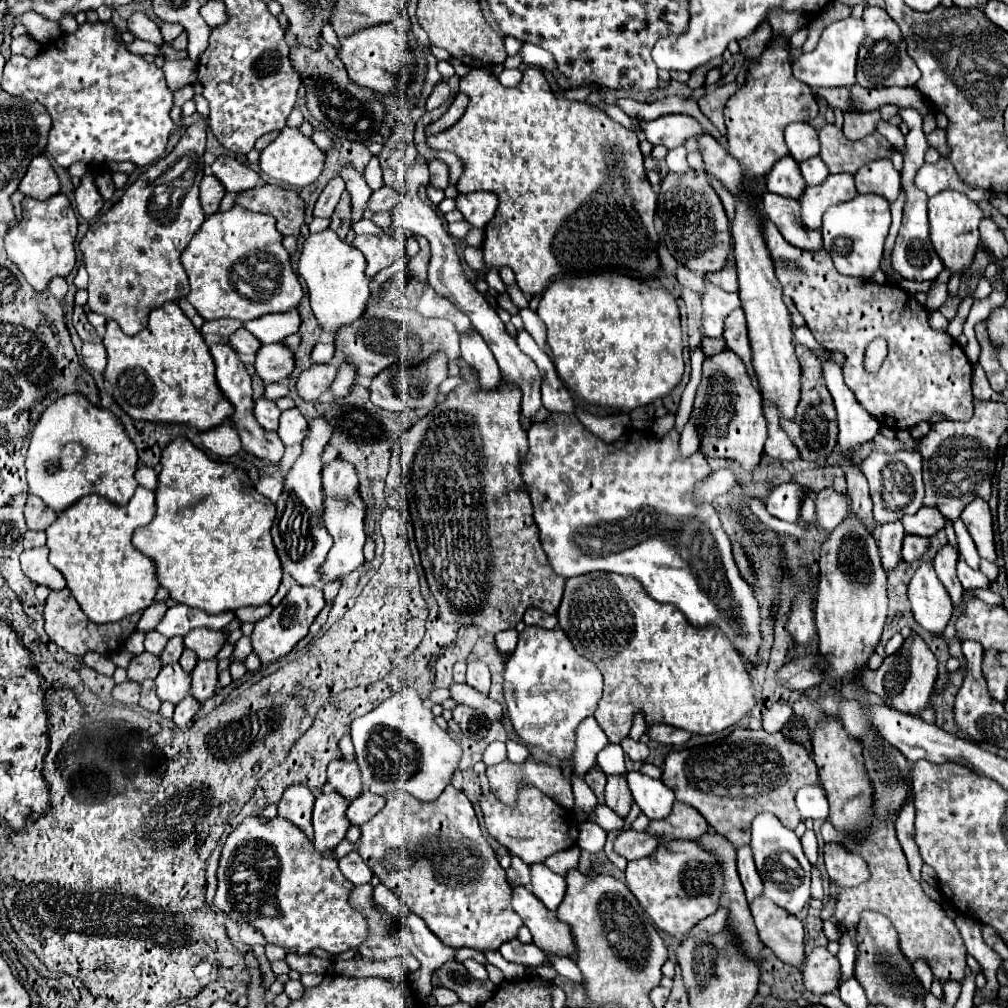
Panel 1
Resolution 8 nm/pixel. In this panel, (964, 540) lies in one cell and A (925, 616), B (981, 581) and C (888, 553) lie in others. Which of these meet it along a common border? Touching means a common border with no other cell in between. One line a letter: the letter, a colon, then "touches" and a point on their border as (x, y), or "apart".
A: apart
B: touches (968, 564)
C: apart

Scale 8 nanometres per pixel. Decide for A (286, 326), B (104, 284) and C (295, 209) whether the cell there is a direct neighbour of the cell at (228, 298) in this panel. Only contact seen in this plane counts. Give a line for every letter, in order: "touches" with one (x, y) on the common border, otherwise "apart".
A: touches (271, 313)
B: touches (183, 251)
C: touches (262, 213)

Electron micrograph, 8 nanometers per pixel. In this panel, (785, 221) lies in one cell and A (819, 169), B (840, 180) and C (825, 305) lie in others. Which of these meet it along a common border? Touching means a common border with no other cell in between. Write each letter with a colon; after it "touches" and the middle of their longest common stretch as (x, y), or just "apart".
A: apart
B: touches (802, 220)
C: touches (785, 239)

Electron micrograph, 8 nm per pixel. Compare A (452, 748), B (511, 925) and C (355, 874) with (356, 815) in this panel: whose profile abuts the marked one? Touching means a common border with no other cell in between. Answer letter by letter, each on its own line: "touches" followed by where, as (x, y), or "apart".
A: touches (372, 792)
B: touches (376, 812)
C: apart

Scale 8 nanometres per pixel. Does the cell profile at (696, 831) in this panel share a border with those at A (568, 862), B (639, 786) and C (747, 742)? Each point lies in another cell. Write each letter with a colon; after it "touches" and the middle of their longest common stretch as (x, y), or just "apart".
A: apart
B: touches (666, 816)
C: touches (697, 812)

